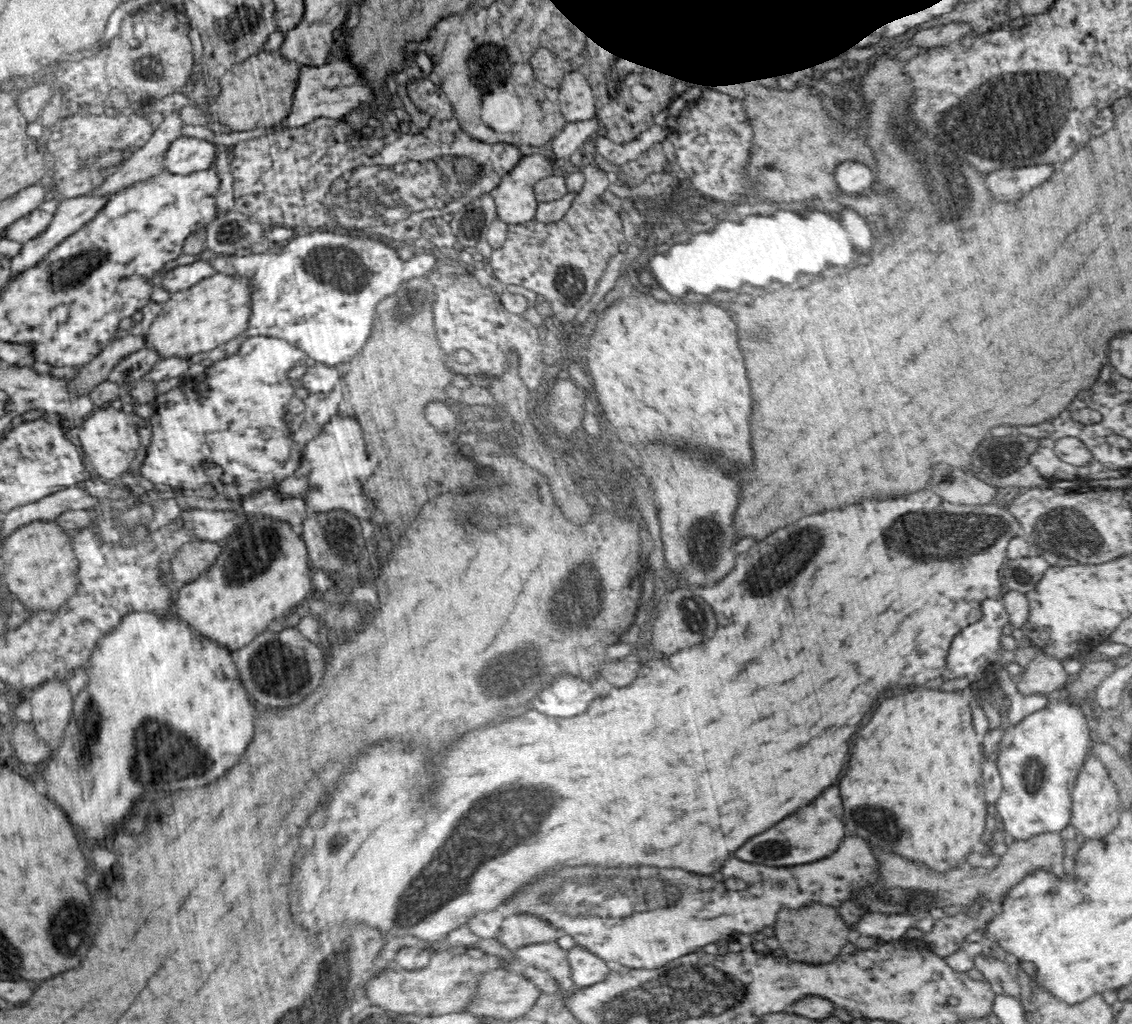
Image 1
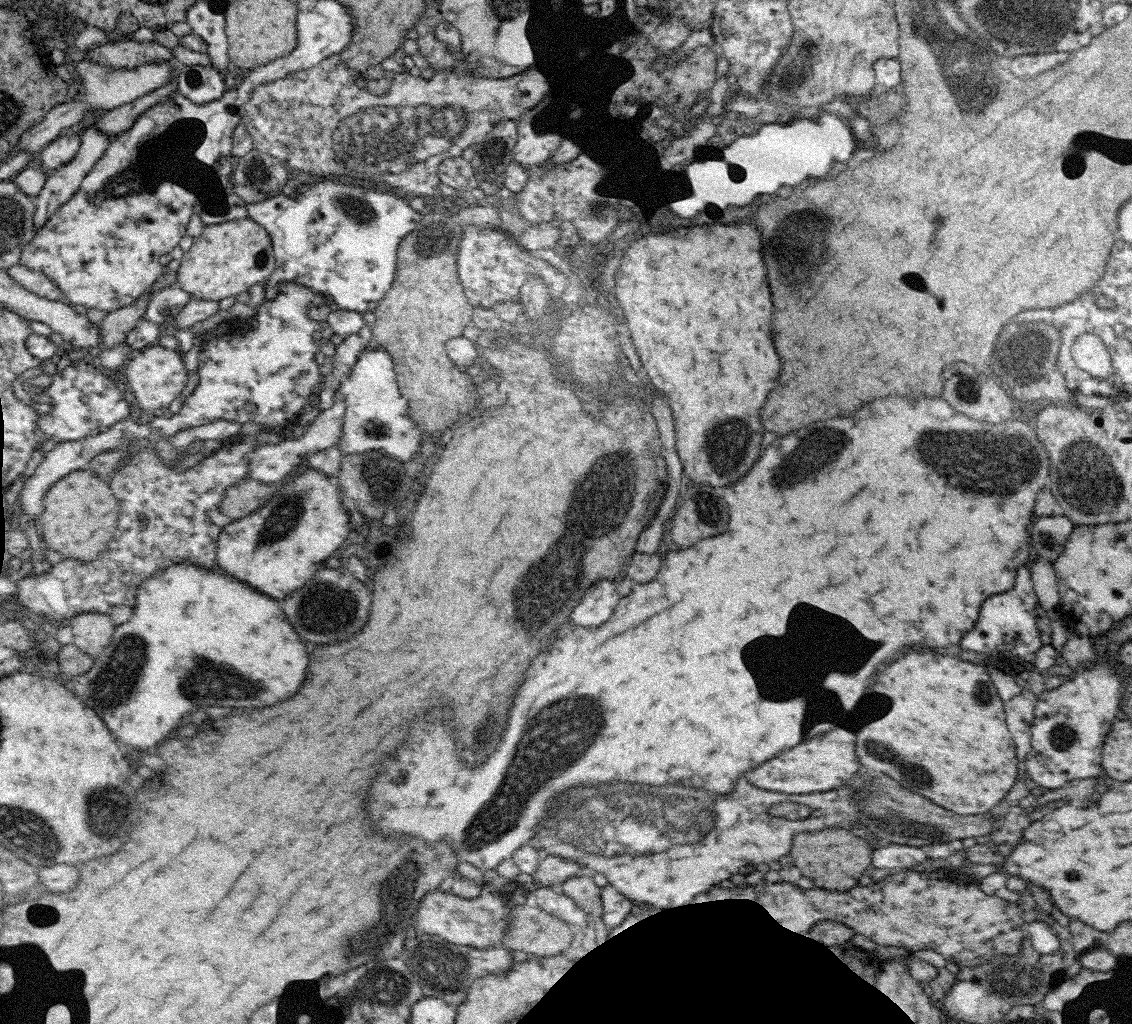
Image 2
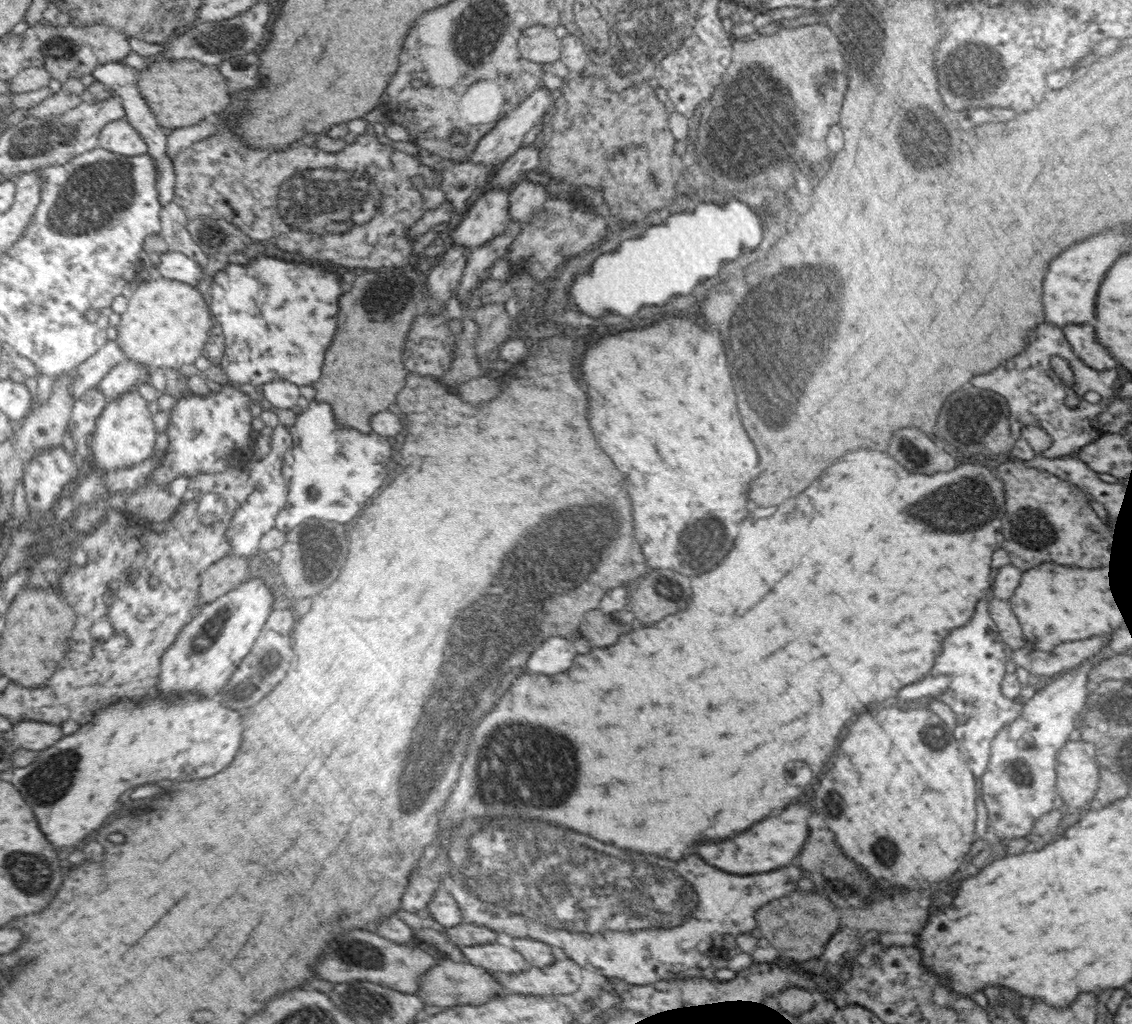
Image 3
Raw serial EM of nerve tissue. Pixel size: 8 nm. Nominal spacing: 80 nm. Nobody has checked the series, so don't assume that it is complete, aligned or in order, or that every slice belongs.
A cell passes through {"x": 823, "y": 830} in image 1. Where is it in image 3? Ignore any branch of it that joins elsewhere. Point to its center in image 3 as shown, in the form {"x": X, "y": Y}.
{"x": 775, "y": 842}

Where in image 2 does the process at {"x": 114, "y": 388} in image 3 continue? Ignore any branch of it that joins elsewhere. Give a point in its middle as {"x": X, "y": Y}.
{"x": 195, "y": 311}

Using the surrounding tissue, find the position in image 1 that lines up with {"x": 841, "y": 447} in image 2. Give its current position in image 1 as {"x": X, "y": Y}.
{"x": 823, "y": 536}

